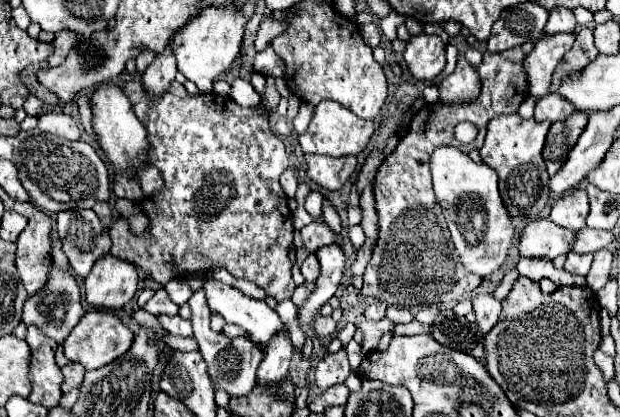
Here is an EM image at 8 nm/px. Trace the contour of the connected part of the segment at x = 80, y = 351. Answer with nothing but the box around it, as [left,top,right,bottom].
[63,311,135,371]

